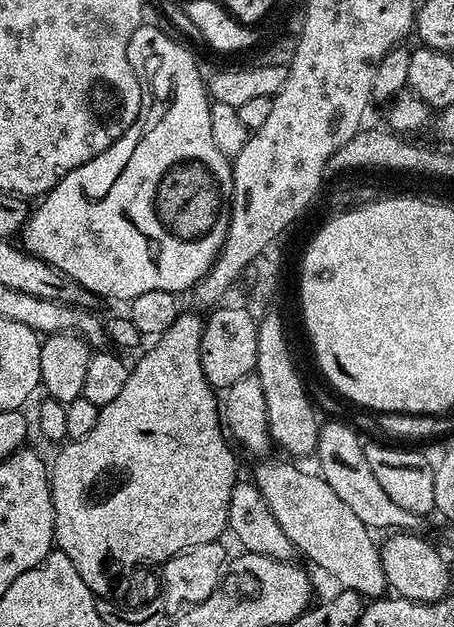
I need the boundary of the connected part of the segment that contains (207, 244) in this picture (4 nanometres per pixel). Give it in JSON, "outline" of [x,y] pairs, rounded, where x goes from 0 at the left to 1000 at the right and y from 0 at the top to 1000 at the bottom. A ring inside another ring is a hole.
{"outline":[[[326,40],[295,46],[282,73],[282,96],[313,142],[313,167],[304,187],[284,203],[275,203],[264,220],[251,223],[231,241],[211,242],[181,263],[172,263],[154,276],[139,279],[115,297],[112,305],[86,319],[88,332],[81,337],[77,332],[68,338],[62,354],[48,364],[51,399],[77,407],[81,413],[97,413],[112,426],[123,426],[137,435],[145,435],[145,442],[172,448],[172,455],[181,455],[222,478],[273,477],[271,480],[286,480],[311,467],[330,467],[339,461],[381,467],[421,466],[423,456],[471,423],[471,416],[485,407],[489,391],[498,384],[507,333],[511,332],[511,263],[471,225],[469,163],[458,150],[452,121],[447,118],[441,121],[441,107],[432,102],[430,91],[394,69],[394,65],[399,67],[394,61],[388,62],[370,62],[366,51],[350,49],[344,43],[326,43]]]}

